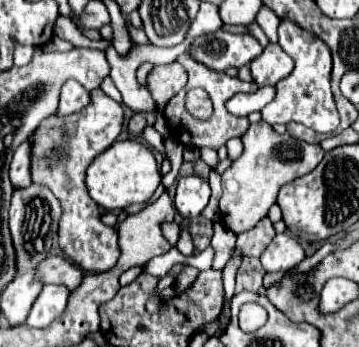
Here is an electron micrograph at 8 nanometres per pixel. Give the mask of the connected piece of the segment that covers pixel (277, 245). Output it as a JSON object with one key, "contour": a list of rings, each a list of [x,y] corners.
{"contour":[[[276,234],[270,246],[260,256],[266,272],[286,272],[306,258],[302,246],[290,234]]]}

